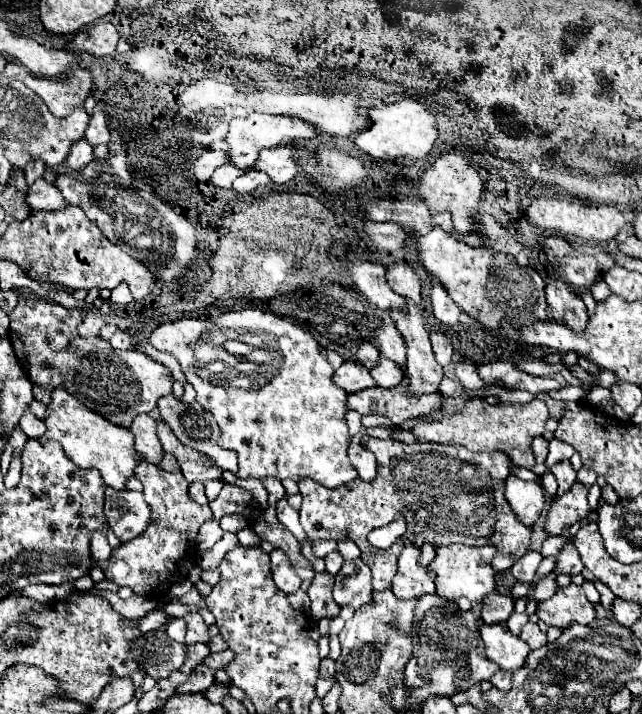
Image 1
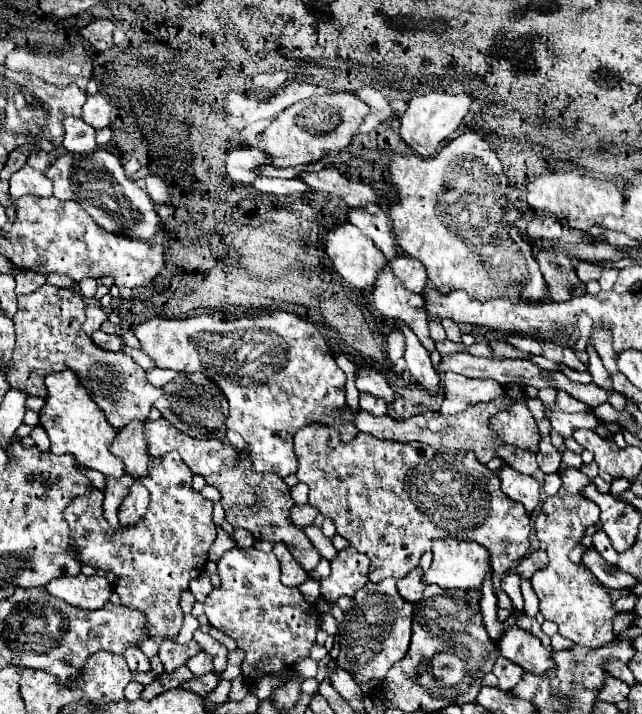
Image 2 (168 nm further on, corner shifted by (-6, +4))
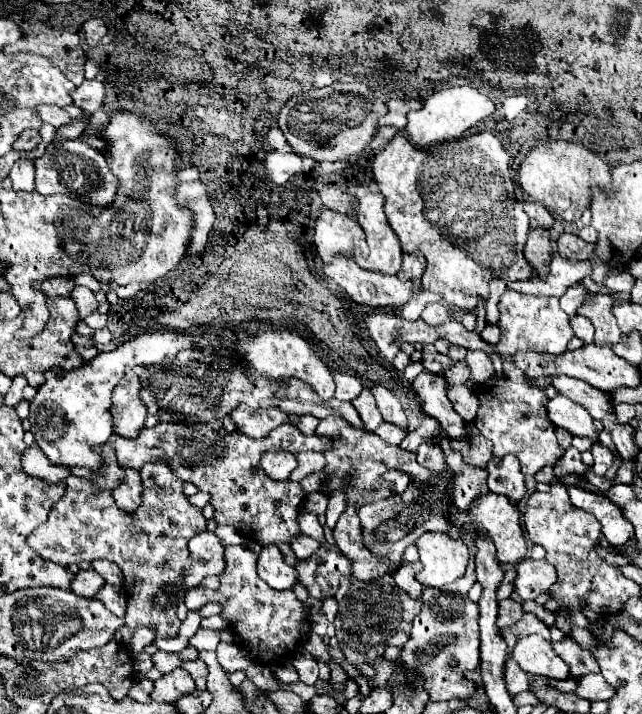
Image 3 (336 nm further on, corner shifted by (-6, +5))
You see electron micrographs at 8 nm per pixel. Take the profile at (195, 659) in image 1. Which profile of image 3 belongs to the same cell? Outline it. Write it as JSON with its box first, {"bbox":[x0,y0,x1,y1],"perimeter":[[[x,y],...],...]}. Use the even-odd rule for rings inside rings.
{"bbox":[183,660,209,690],"perimeter":[[[193,660],[193,662],[185,662],[183,668],[193,676],[197,688],[203,690],[203,688],[205,688],[205,678],[207,678],[207,672],[209,672],[207,666],[205,666],[201,660]]]}

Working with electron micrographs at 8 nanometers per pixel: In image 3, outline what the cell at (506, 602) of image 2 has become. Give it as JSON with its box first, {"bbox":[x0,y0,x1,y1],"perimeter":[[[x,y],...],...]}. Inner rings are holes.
{"bbox":[497,598,523,628],"perimeter":[[[511,598],[499,602],[499,618],[497,618],[499,628],[507,628],[507,626],[515,624],[517,620],[521,620],[521,616],[523,616],[523,610],[521,610],[519,602],[515,602]]]}

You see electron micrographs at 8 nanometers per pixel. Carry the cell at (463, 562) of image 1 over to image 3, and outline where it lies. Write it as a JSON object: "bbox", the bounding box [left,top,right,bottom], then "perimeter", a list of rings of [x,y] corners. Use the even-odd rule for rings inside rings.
{"bbox":[417,532,469,588],"perimeter":[[[427,532],[417,540],[417,548],[423,564],[417,580],[423,586],[441,588],[465,576],[469,550],[461,538],[453,538],[451,534],[441,532]]]}

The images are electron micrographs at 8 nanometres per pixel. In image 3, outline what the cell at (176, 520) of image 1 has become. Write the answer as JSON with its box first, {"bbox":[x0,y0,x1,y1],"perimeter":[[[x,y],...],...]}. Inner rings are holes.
{"bbox":[29,462,207,638],"perimeter":[[[147,462],[141,468],[141,480],[143,480],[143,504],[137,508],[137,512],[121,512],[117,510],[115,502],[111,500],[111,490],[101,490],[101,494],[93,494],[93,486],[89,486],[87,478],[79,476],[69,476],[67,482],[67,492],[63,498],[51,508],[49,518],[45,524],[37,526],[33,534],[29,536],[29,546],[43,556],[45,560],[51,560],[59,566],[69,566],[69,564],[79,564],[81,560],[93,562],[97,558],[105,558],[115,562],[123,570],[123,588],[127,594],[127,614],[125,614],[125,626],[129,630],[137,628],[149,628],[157,638],[173,638],[179,632],[181,620],[177,618],[175,610],[179,602],[167,604],[167,606],[157,606],[155,598],[157,594],[167,588],[175,586],[181,590],[181,578],[183,570],[189,568],[189,540],[207,530],[207,518],[203,516],[203,510],[193,506],[189,498],[183,494],[183,482],[177,478],[167,462]]]}

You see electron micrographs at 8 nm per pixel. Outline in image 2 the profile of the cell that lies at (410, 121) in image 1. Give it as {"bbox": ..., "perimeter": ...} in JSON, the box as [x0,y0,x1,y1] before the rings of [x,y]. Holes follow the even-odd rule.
{"bbox":[399,93,473,157],"perimeter":[[[427,93],[421,97],[413,97],[409,101],[407,111],[401,115],[401,127],[399,135],[401,139],[421,157],[433,157],[439,149],[439,145],[457,131],[465,115],[469,113],[469,107],[473,103],[471,93],[459,93],[459,95],[449,95],[449,93]]]}

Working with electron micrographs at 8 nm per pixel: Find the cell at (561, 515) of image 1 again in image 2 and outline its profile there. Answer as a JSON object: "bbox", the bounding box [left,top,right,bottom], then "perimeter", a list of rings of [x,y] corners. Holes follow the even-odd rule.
{"bbox":[531,469,615,649],"perimeter":[[[561,469],[557,475],[563,481],[559,493],[547,497],[535,517],[535,535],[547,545],[545,551],[549,555],[549,565],[543,571],[537,571],[531,577],[531,583],[539,597],[539,611],[543,613],[543,617],[547,621],[557,623],[559,633],[565,639],[571,639],[573,643],[583,647],[597,649],[615,639],[613,599],[583,563],[569,561],[569,551],[581,543],[587,533],[587,527],[599,521],[599,507],[595,503],[589,503],[587,499],[581,499],[579,495],[579,489],[591,483],[587,475],[583,475],[579,469]]]}

